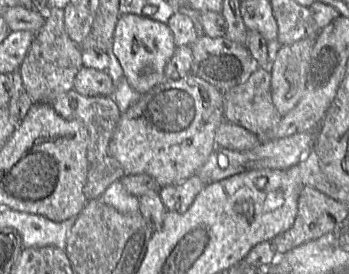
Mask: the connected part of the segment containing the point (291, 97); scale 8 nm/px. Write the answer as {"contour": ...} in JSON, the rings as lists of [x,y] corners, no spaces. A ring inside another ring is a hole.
{"contour":[[[303,39],[282,45],[270,65],[272,101],[282,117],[293,110],[303,97],[315,41]]]}

